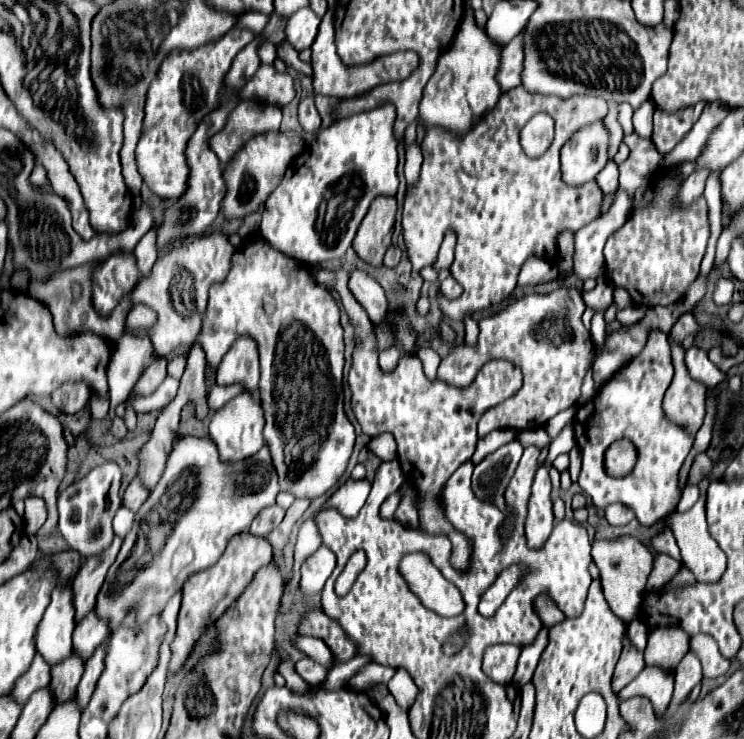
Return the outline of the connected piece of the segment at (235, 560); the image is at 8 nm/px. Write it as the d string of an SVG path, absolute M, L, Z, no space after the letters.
M244 531L230 539L226 551L222 553L222 557L218 559L218 563L214 567L198 571L186 579L184 589L182 589L178 631L176 631L176 639L172 641L172 661L170 661L168 673L176 671L184 663L184 659L188 657L202 627L216 621L230 607L230 603L244 591L244 587L250 583L252 575L262 565L266 565L270 559L272 559L272 547L270 547L268 539L256 539L256 535L248 535L248 531Z

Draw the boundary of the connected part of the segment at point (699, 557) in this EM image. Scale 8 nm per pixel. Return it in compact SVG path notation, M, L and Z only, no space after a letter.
M700 495L698 503L690 511L674 513L668 521L670 521L670 527L672 527L674 537L678 541L684 567L688 567L694 573L696 581L702 581L702 583L718 581L722 577L724 569L726 569L726 555L724 555L724 551L718 547L718 543L708 533L706 515L704 515L704 495Z

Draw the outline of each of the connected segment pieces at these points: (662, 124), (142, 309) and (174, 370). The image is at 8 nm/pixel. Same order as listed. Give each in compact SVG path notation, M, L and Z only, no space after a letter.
M698 103L686 109L680 109L676 113L662 113L656 109L654 113L654 135L652 141L660 153L668 153L674 149L674 145L692 129L692 125L698 121L702 109L706 103Z
M140 303L130 309L124 331L138 331L140 327L152 327L154 323L156 323L156 311L152 311L152 307Z
M176 355L176 357L172 357L168 361L168 373L172 377L178 377L180 379L180 375L184 373L184 367L186 367L186 355Z

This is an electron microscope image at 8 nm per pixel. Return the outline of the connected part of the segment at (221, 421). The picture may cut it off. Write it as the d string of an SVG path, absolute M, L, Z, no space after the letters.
M248 391L230 399L222 409L218 409L210 419L210 439L218 445L222 461L238 461L254 455L262 445L262 427L264 427L264 411L262 403L254 399Z

